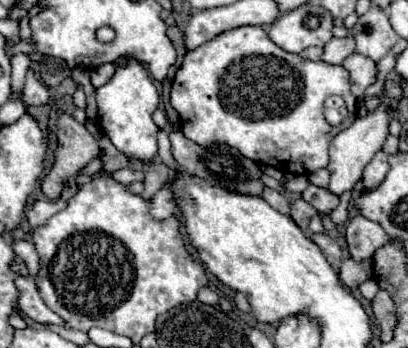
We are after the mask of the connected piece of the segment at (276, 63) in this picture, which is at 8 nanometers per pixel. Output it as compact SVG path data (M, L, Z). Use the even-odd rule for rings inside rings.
M241 26L219 34L183 56L183 64L171 84L171 106L181 118L181 132L199 146L227 144L257 164L291 174L311 174L327 166L329 142L347 128L347 124L353 124L357 98L349 92L347 72L341 66L303 60L279 48L261 26ZM331 94L339 94L349 108L349 116L341 126L331 126L323 118L323 102Z

